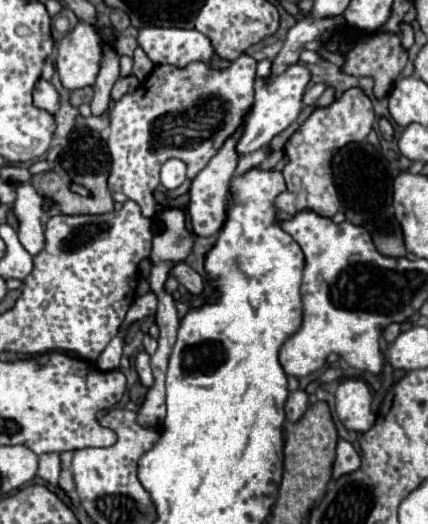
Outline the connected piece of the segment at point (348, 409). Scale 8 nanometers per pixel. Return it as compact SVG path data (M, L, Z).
M347 378L340 382L335 392L337 416L345 428L355 432L367 432L375 424L375 414L371 410L369 385L357 378Z

